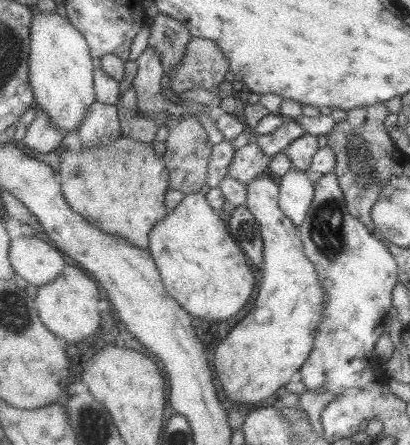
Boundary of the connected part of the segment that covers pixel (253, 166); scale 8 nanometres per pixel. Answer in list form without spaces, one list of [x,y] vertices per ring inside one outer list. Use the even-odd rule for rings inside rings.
[[[255,142],[247,143],[235,151],[228,176],[247,185],[253,178],[264,174],[270,160],[271,157],[267,156]]]

